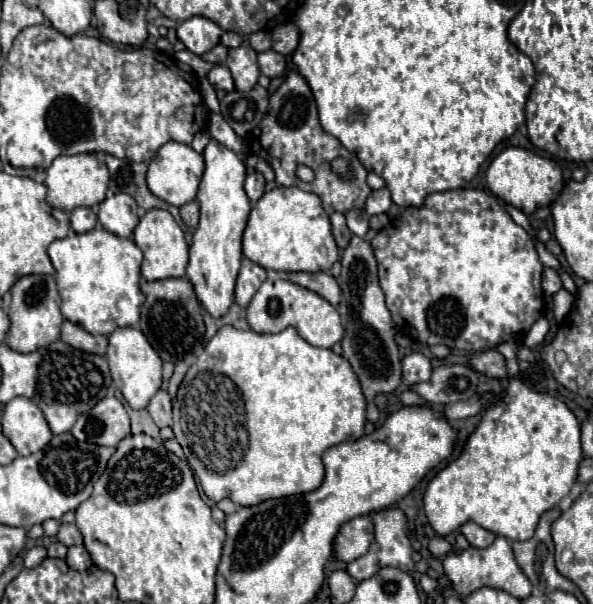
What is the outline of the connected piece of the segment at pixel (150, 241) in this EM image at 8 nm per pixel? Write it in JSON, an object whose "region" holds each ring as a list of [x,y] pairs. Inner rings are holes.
{"region":[[[152,209],[148,211],[136,231],[134,231],[134,243],[142,249],[142,278],[146,281],[158,281],[168,277],[184,277],[186,265],[188,265],[188,243],[184,239],[182,229],[174,221],[174,217],[164,209]]]}

